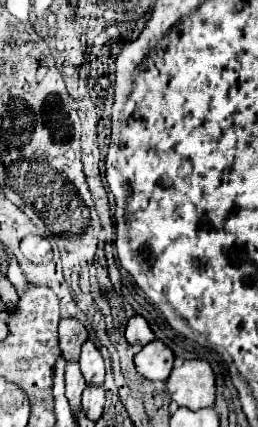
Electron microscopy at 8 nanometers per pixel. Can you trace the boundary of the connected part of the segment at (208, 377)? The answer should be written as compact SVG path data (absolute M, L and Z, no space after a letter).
M184 361L180 367L172 369L166 383L172 401L176 401L180 407L188 407L192 411L214 407L216 377L206 361Z

